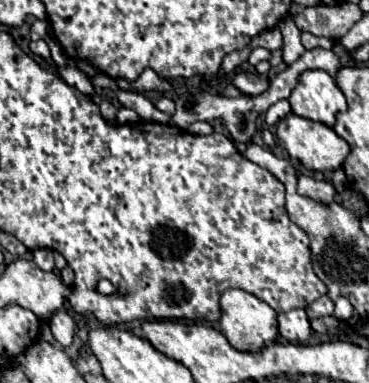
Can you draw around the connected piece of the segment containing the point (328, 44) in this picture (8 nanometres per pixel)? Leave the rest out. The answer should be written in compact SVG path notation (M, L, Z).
M302 32L301 44L303 44L307 50L317 48L317 46L325 46L325 49L330 50L333 46L333 41L330 38L325 40L323 37L317 37L309 32Z

